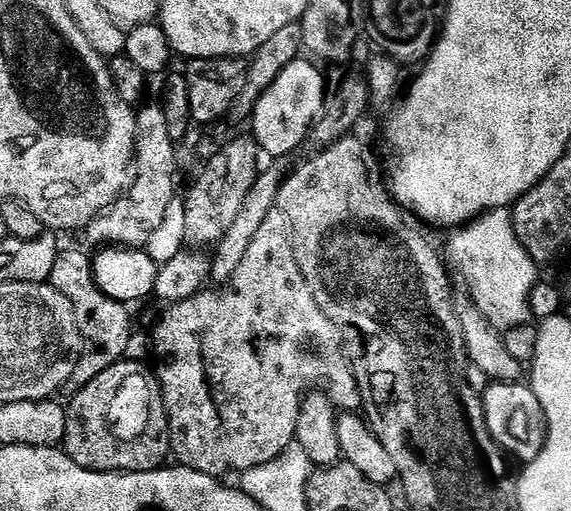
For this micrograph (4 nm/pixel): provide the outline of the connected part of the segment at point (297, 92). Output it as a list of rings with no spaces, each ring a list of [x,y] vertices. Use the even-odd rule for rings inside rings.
[[[299,59],[289,64],[255,105],[252,114],[254,139],[259,148],[265,154],[267,152],[274,156],[274,159],[282,159],[278,157],[290,154],[301,145],[302,129],[315,128],[314,120],[317,119],[318,112],[322,109],[322,100],[326,97],[326,85],[322,82],[322,73],[317,67],[319,68],[310,59]]]

